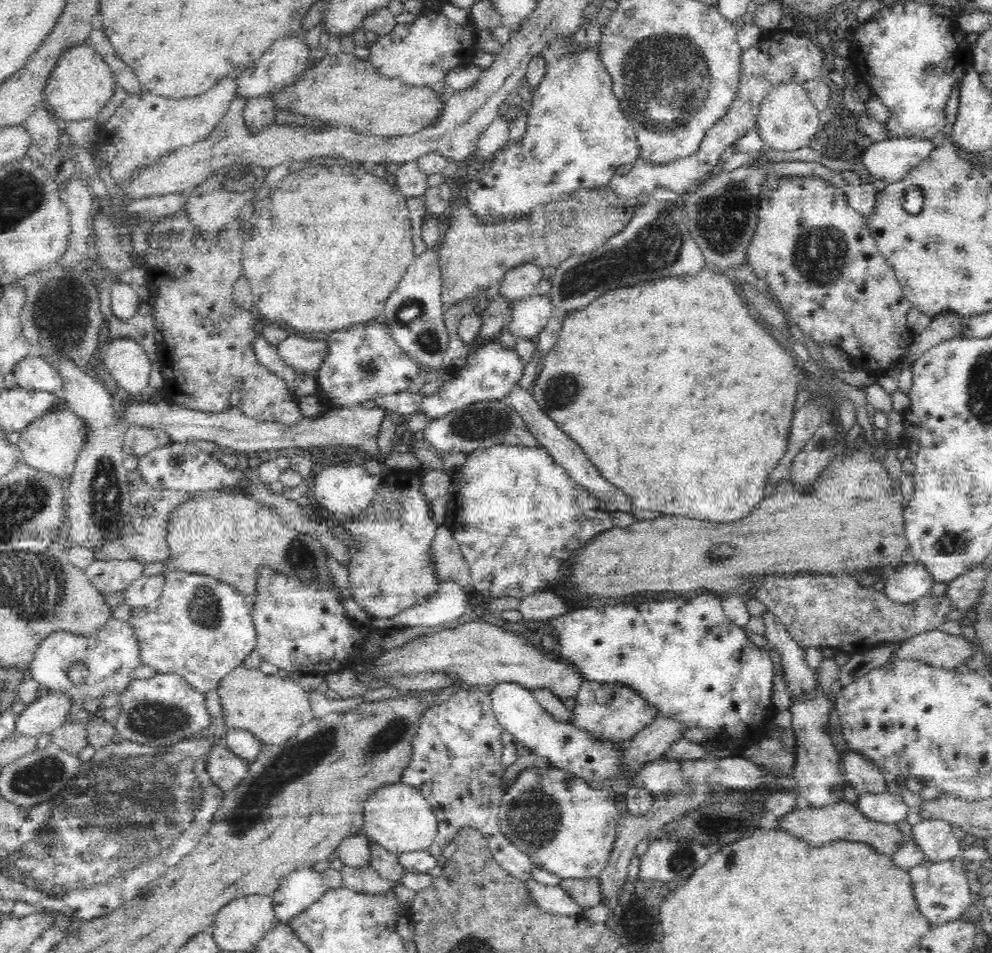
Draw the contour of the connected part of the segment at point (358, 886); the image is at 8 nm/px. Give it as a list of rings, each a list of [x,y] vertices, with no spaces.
[[[344,865],[341,877],[343,878],[342,885],[357,891],[368,891],[368,893],[383,893],[395,885],[394,882],[384,880],[371,865]]]

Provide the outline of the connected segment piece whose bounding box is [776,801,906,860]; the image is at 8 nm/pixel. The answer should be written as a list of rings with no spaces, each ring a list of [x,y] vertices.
[[[844,801],[820,808],[810,806],[805,809],[794,809],[778,819],[776,829],[786,829],[812,846],[820,846],[830,841],[864,843],[890,860],[906,844],[906,834],[900,830],[900,826],[897,826],[896,823],[884,824],[876,821],[876,819],[868,818],[856,807],[856,804],[849,804]]]

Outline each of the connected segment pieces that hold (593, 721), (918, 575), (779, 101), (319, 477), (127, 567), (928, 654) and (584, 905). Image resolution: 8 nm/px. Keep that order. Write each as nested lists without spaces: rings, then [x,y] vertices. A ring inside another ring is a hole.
[[[584,680],[577,690],[575,696],[575,707],[572,708],[571,724],[580,731],[588,733],[593,740],[611,746],[615,750],[625,750],[631,740],[640,733],[644,728],[652,725],[658,716],[657,710],[650,705],[645,704],[645,700],[639,697],[639,694],[633,692],[627,686],[608,683],[608,688],[612,690],[613,696],[608,704],[598,703],[598,690],[604,686],[604,683]]]
[[[909,558],[888,577],[884,592],[895,602],[908,604],[930,595],[935,582],[924,565]]]
[[[786,82],[772,88],[764,98],[763,106],[757,115],[756,131],[762,139],[764,148],[773,151],[794,152],[809,147],[820,130],[819,111],[812,105],[807,92],[797,82]]]
[[[322,465],[315,470],[312,476],[311,491],[317,502],[330,514],[334,514],[336,520],[354,520],[372,504],[376,498],[381,479],[369,474],[360,465]]]
[[[97,558],[84,569],[92,584],[107,597],[116,592],[124,592],[128,586],[144,574],[144,563],[136,559]]]
[[[941,628],[930,630],[905,639],[892,655],[891,660],[923,660],[936,668],[955,669],[964,665],[976,654],[974,641],[962,634],[948,634]]]
[[[565,878],[560,879],[559,885],[579,906],[580,914],[588,908],[604,903],[597,878]]]

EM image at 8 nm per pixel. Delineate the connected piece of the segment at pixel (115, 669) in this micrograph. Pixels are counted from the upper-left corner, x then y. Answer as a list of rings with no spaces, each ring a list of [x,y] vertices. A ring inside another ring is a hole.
[[[111,620],[104,626],[104,628],[98,630],[94,635],[78,635],[72,632],[58,631],[48,635],[37,649],[35,658],[30,664],[31,677],[39,684],[43,684],[49,688],[49,690],[64,691],[64,693],[70,693],[72,699],[74,699],[74,710],[68,714],[66,722],[72,722],[72,720],[79,720],[88,724],[90,712],[87,712],[83,704],[86,703],[86,698],[99,698],[101,699],[108,694],[114,696],[121,695],[121,692],[128,686],[128,683],[132,680],[130,678],[131,673],[140,666],[140,646],[138,644],[137,636],[134,635],[132,627],[128,622],[122,622],[122,620]],[[77,665],[84,665],[84,669],[87,670],[85,677],[81,681],[74,681],[70,677],[70,669]]]

